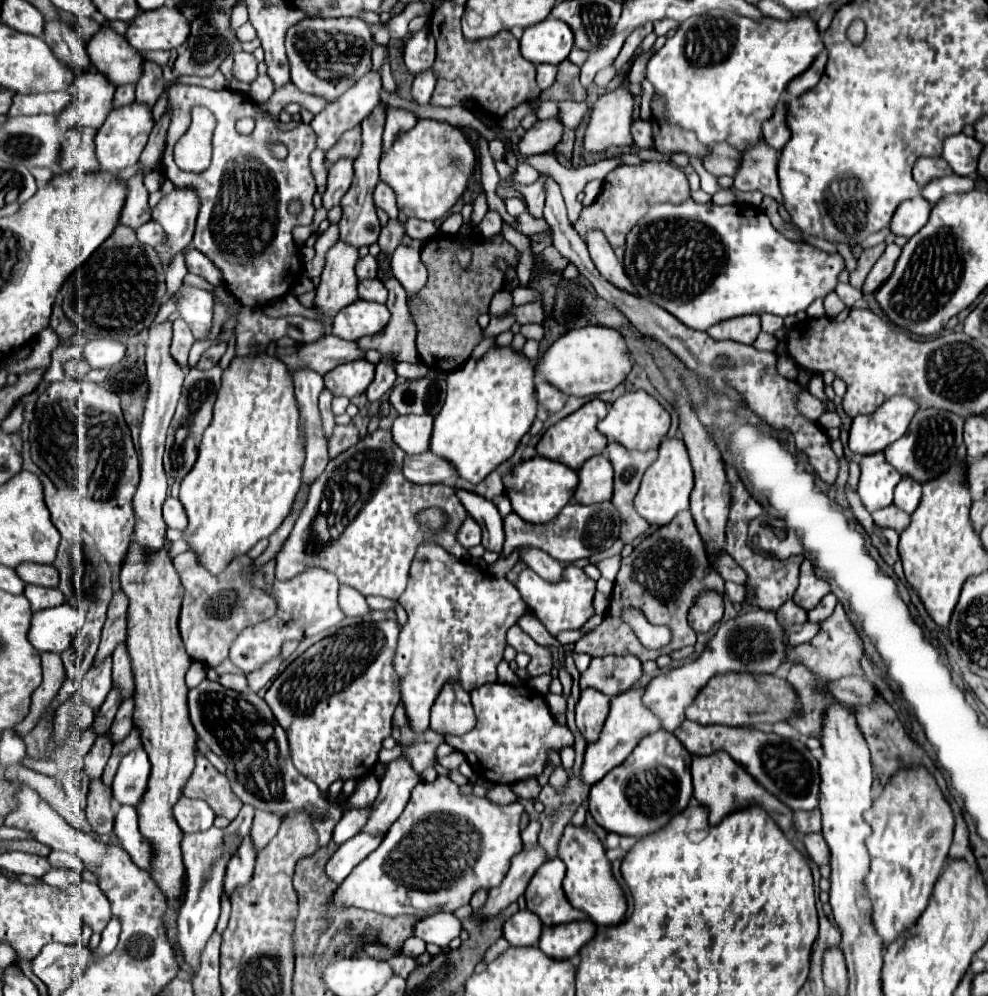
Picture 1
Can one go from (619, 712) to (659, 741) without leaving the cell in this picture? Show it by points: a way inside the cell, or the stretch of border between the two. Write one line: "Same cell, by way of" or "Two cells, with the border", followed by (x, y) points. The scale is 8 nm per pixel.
Two cells, with the border (591, 787), (602, 780), (608, 772), (622, 764), (634, 751), (634, 748), (638, 747), (642, 738), (661, 729)

